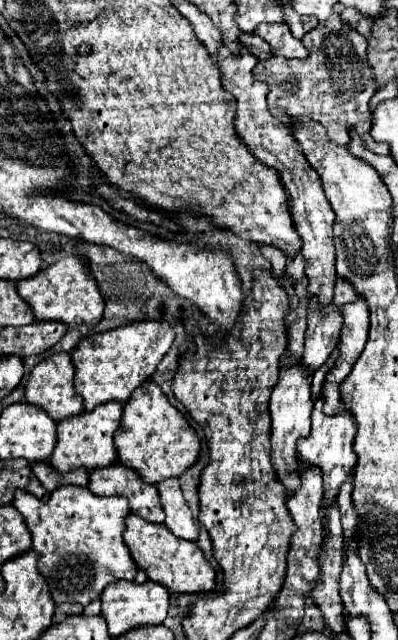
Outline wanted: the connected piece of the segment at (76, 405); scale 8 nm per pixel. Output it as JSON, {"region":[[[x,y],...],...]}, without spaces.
{"region":[[[54,353],[34,367],[26,385],[26,403],[44,409],[56,423],[84,411],[82,399],[80,395],[76,395],[74,389],[74,365],[68,353]]]}

